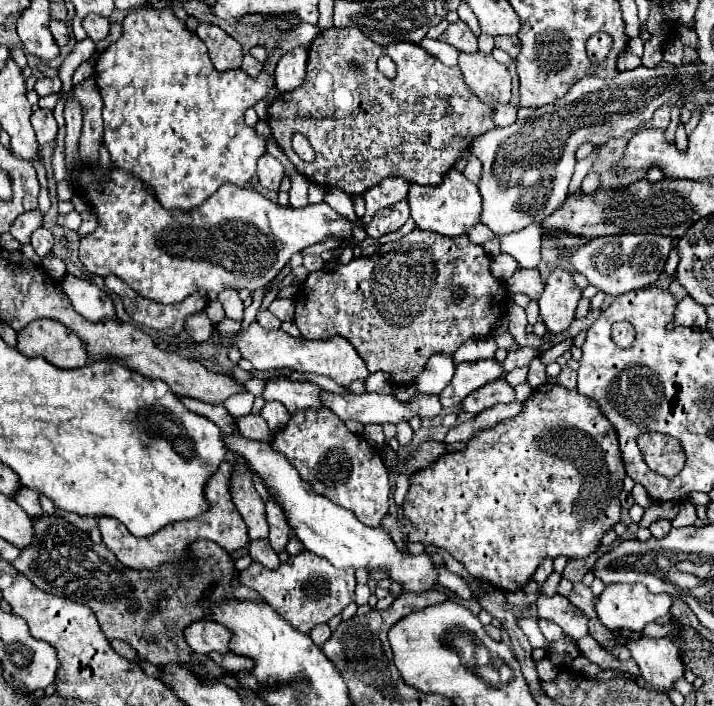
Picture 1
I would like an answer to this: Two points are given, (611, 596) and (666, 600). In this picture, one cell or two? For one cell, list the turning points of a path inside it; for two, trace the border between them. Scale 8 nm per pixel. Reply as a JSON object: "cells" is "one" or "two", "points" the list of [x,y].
{"cells":"one","points":[[658,606]]}

